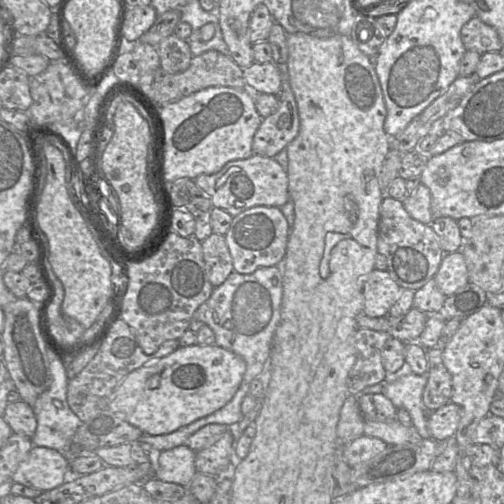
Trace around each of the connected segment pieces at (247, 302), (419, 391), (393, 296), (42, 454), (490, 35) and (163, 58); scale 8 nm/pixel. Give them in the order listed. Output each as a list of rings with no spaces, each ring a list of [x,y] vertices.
[[[281,265],[261,267],[251,274],[233,271],[225,282],[214,288],[207,300],[208,311],[205,324],[214,332],[216,346],[233,352],[245,361],[246,371],[241,385],[231,401],[216,412],[168,434],[144,434],[141,436],[141,443],[149,444],[158,451],[165,451],[185,444],[192,434],[207,424],[225,424],[231,427],[243,418],[241,405],[243,399],[249,394],[250,383],[265,368],[268,368],[272,341],[280,321],[282,297]]]
[[[407,373],[396,380],[386,380],[364,388],[356,396],[357,399],[365,394],[383,393],[397,409],[406,410],[415,428],[417,437],[430,438],[428,432],[428,412],[423,400],[423,392],[427,384],[427,375]]]
[[[387,270],[371,271],[363,280],[362,292],[364,298],[363,314],[371,318],[387,316],[390,308],[404,289],[394,281]]]
[[[37,447],[29,451],[11,478],[11,483],[48,491],[72,476],[69,460],[57,450]]]
[[[476,16],[462,27],[461,39],[467,51],[476,51],[481,55],[500,52],[503,46],[498,32]]]
[[[175,34],[163,39],[157,45],[160,57],[160,68],[164,74],[176,74],[190,66],[193,55],[189,42],[178,38]]]

